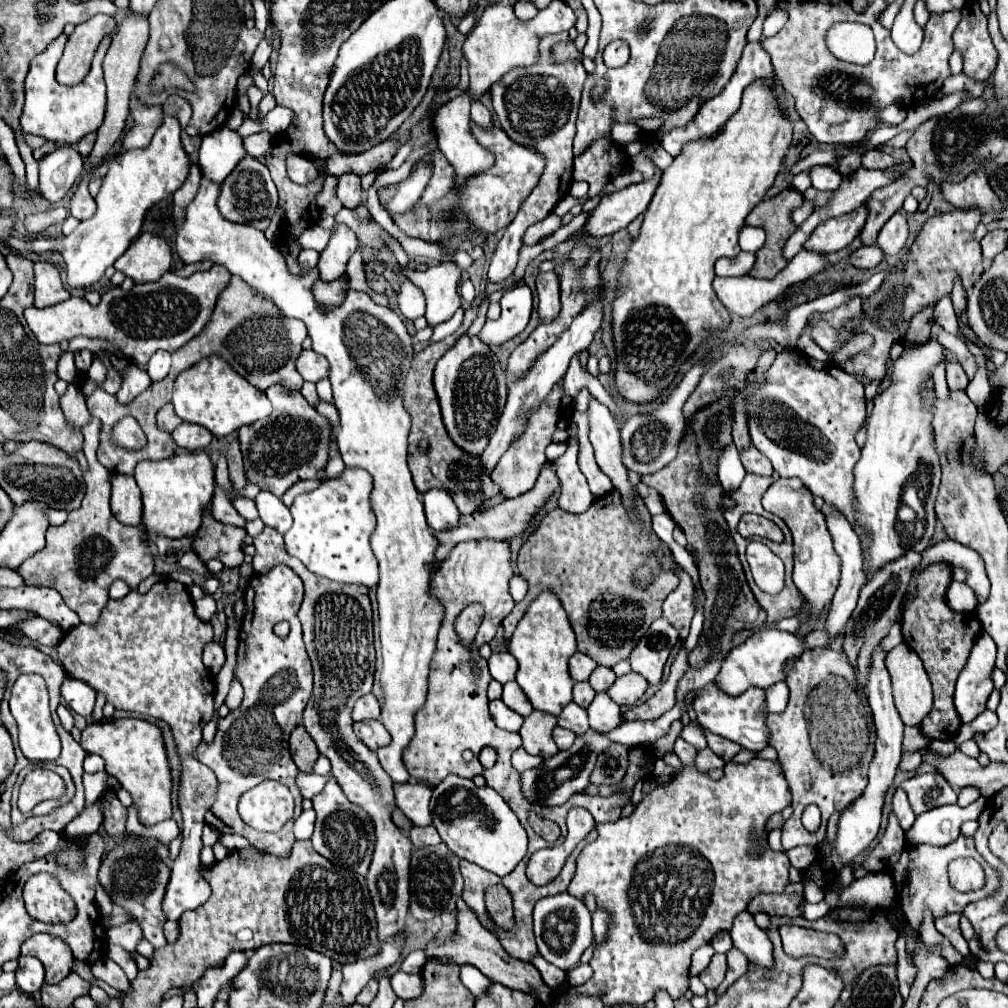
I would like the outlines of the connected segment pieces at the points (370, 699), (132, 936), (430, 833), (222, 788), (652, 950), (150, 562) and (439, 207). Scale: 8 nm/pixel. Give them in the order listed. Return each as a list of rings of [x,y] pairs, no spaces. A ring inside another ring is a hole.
[[[365,695],[361,699],[357,699],[355,707],[353,707],[353,721],[365,721],[365,719],[379,719],[381,707],[375,699],[375,695]]]
[[[135,919],[131,923],[127,923],[127,925],[107,929],[107,943],[121,945],[127,951],[135,951],[141,937],[143,937],[143,933],[141,933],[141,927],[139,927],[139,923]]]
[[[429,825],[429,827],[413,827],[409,831],[409,839],[411,839],[415,849],[441,843],[441,837],[439,837],[439,833],[437,833],[437,829],[433,825]]]
[[[277,565],[267,575],[253,575],[245,589],[245,595],[251,595],[247,603],[249,611],[253,611],[253,617],[247,625],[239,629],[235,667],[235,679],[243,685],[245,697],[237,709],[217,721],[213,743],[201,741],[195,757],[203,765],[213,769],[219,779],[217,801],[209,813],[221,823],[213,825],[217,829],[227,829],[243,835],[255,849],[261,849],[263,853],[271,853],[275,857],[289,857],[295,843],[293,824],[303,811],[303,797],[295,783],[299,771],[289,753],[289,735],[301,723],[303,709],[313,689],[313,669],[303,647],[301,623],[297,619],[297,611],[303,601],[303,581],[285,565]],[[283,619],[291,623],[291,633],[285,641],[273,633],[273,625]],[[265,779],[275,779],[287,785],[295,799],[293,819],[287,821],[279,833],[259,833],[245,825],[237,813],[237,803],[245,789],[251,789]]]
[[[681,737],[675,741],[675,747],[673,751],[677,753],[683,769],[681,773],[677,775],[677,779],[669,785],[663,785],[663,787],[657,787],[653,789],[649,795],[643,797],[643,801],[639,803],[639,807],[633,811],[633,815],[629,817],[621,817],[619,821],[615,823],[603,823],[603,825],[597,825],[597,831],[599,831],[599,837],[593,841],[593,843],[587,843],[583,847],[583,851],[579,853],[577,857],[577,867],[575,867],[575,875],[571,879],[571,885],[569,885],[569,893],[583,899],[585,893],[593,893],[595,899],[597,899],[597,905],[603,907],[607,913],[611,913],[613,917],[613,923],[611,923],[611,929],[609,929],[609,937],[607,941],[603,941],[603,945],[599,945],[595,951],[593,951],[593,959],[591,959],[591,967],[593,967],[593,977],[575,987],[577,993],[585,993],[585,995],[597,995],[599,991],[605,991],[603,995],[603,1003],[605,1005],[635,1005],[635,1007],[643,1007],[647,1001],[653,999],[655,995],[655,989],[663,987],[669,991],[669,995],[673,999],[681,997],[687,989],[689,989],[689,957],[691,953],[701,947],[701,945],[707,945],[711,941],[711,937],[719,931],[729,931],[731,929],[731,923],[735,919],[737,913],[745,911],[747,903],[751,901],[753,895],[757,893],[783,893],[787,883],[789,883],[789,857],[785,853],[775,853],[771,849],[765,849],[765,853],[761,857],[755,857],[749,853],[749,849],[753,847],[761,847],[765,841],[761,839],[759,845],[753,843],[749,839],[751,833],[757,833],[759,837],[763,837],[763,831],[765,831],[765,823],[767,819],[773,815],[773,813],[779,813],[783,811],[789,803],[791,803],[791,791],[789,791],[789,785],[785,781],[785,775],[783,775],[783,769],[781,769],[781,763],[777,761],[769,761],[769,759],[759,759],[759,757],[753,757],[751,761],[747,763],[727,763],[725,765],[725,777],[721,781],[713,781],[711,777],[707,777],[707,773],[701,773],[697,771],[695,767],[695,755],[697,755],[697,749],[689,743],[685,743]]]
[[[95,417],[91,419],[89,425],[83,427],[83,439],[85,439],[83,441],[83,453],[89,461],[89,471],[83,473],[85,483],[87,483],[87,493],[85,493],[81,507],[71,511],[69,519],[63,525],[49,527],[47,529],[47,545],[39,553],[35,553],[27,561],[23,561],[23,565],[19,565],[19,569],[17,569],[17,573],[23,577],[25,585],[57,589],[61,593],[63,601],[67,603],[67,607],[71,607],[79,615],[81,623],[95,623],[97,621],[99,611],[105,607],[105,603],[109,599],[109,595],[107,595],[109,585],[115,579],[123,579],[131,589],[137,589],[137,585],[141,581],[145,581],[149,575],[155,572],[154,559],[149,550],[149,545],[147,545],[147,529],[127,527],[127,525],[119,523],[111,512],[111,477],[113,473],[103,467],[95,457],[97,447],[99,447],[99,429],[101,429],[101,423]]]
[[[471,123],[471,131],[475,139],[483,147],[487,147],[489,153],[493,153],[495,157],[493,169],[477,173],[475,177],[471,177],[471,181],[463,183],[461,187],[455,187],[453,165],[447,161],[447,157],[443,157],[439,149],[433,151],[427,157],[431,165],[431,181],[427,183],[427,189],[419,199],[419,209],[403,217],[391,217],[407,237],[419,237],[429,243],[439,243],[443,241],[443,237],[455,237],[455,233],[471,229],[471,225],[475,225],[475,229],[487,235],[493,235],[495,231],[507,227],[513,221],[519,205],[537,185],[545,167],[543,157],[539,157],[533,149],[515,145],[499,125],[495,125],[495,129],[479,129],[479,125]]]

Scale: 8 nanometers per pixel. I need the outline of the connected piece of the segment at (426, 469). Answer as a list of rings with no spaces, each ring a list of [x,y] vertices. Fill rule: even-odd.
[[[479,307],[465,309],[463,325],[453,335],[445,337],[439,343],[431,343],[423,351],[419,351],[413,359],[413,365],[405,377],[405,387],[403,387],[403,401],[405,401],[407,411],[411,413],[411,419],[413,419],[411,433],[409,433],[409,457],[407,457],[407,465],[411,469],[413,483],[419,493],[425,493],[431,487],[443,487],[453,497],[461,515],[475,513],[477,509],[481,509],[485,499],[499,495],[499,487],[491,481],[489,475],[483,473],[483,469],[475,457],[463,453],[449,439],[449,435],[443,427],[443,421],[441,421],[439,401],[437,401],[437,395],[433,389],[433,367],[455,345],[455,341],[473,325],[473,321],[477,319],[477,313],[479,313]]]

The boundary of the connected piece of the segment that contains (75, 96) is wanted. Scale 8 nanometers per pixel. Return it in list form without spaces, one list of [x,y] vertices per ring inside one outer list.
[[[67,35],[57,37],[55,41],[51,41],[51,47],[47,47],[39,57],[31,59],[29,65],[29,75],[27,75],[27,99],[23,105],[23,113],[21,113],[21,129],[23,133],[29,135],[39,135],[45,137],[47,141],[67,141],[67,143],[77,143],[83,135],[97,131],[99,125],[105,119],[105,81],[103,81],[103,57],[109,49],[111,37],[107,35],[101,43],[99,49],[95,53],[93,65],[89,75],[83,79],[83,83],[79,83],[77,87],[68,87],[60,85],[55,77],[57,63],[63,55],[63,47],[65,47]]]

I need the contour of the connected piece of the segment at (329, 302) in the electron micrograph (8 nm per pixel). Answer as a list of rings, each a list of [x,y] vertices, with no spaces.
[[[337,279],[337,281],[333,281],[331,285],[319,281],[319,283],[315,283],[313,293],[315,293],[315,301],[319,301],[319,307],[321,307],[323,311],[327,311],[327,309],[339,307],[339,305],[345,301],[347,289],[349,289],[349,287],[347,287],[347,281],[345,281],[345,279]]]

